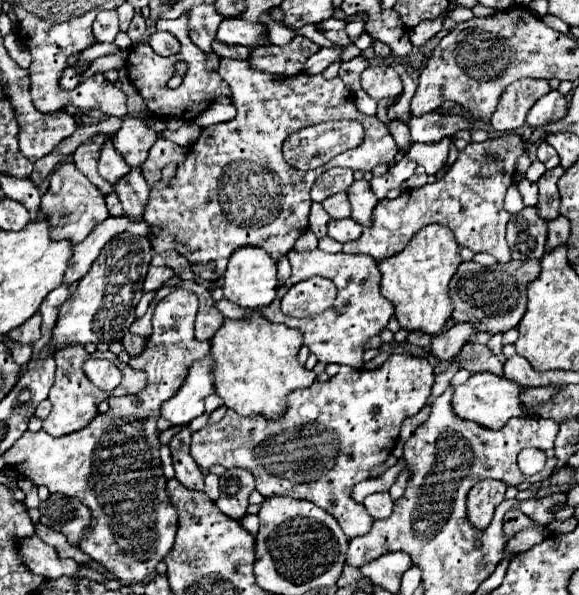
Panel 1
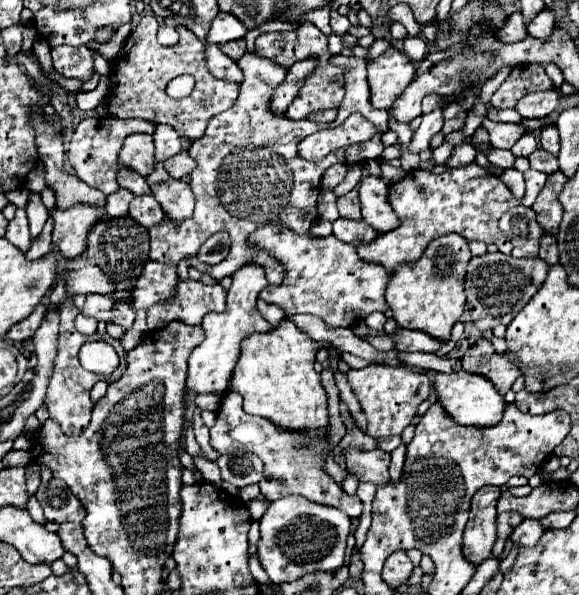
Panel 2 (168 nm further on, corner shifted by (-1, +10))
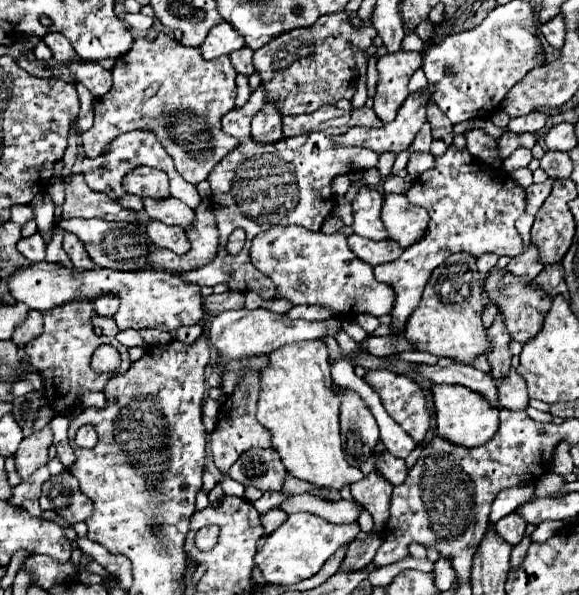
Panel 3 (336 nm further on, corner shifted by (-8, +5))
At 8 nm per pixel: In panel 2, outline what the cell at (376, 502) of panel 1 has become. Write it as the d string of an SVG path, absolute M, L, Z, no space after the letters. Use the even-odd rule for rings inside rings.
M346 448L342 450L346 468L350 474L354 474L360 482L372 482L372 484L386 484L390 480L388 466L390 466L390 454L384 450L360 450L360 448Z

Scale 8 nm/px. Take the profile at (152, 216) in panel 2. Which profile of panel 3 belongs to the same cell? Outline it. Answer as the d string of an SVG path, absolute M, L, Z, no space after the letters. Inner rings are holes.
M149 219L145 225L145 231L149 235L149 239L163 249L171 249L173 253L181 255L189 249L189 241L185 239L185 231L183 227L175 227L175 225L165 225L159 223L157 219Z

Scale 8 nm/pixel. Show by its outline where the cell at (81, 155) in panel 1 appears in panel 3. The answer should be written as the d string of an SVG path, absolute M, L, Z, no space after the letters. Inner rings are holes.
M129 131L129 133L123 133L119 137L115 137L109 145L107 151L103 151L99 157L91 159L91 157L83 157L81 163L79 163L79 169L85 177L85 183L93 189L93 191L99 191L99 193L105 193L109 195L111 199L119 199L125 195L125 189L121 185L121 179L125 173L129 173L133 167L137 165L149 165L149 167L155 167L155 169L161 169L165 171L167 175L173 175L177 173L175 167L173 167L173 159L169 157L169 153L165 151L165 147L161 145L159 137L153 133L153 131Z

